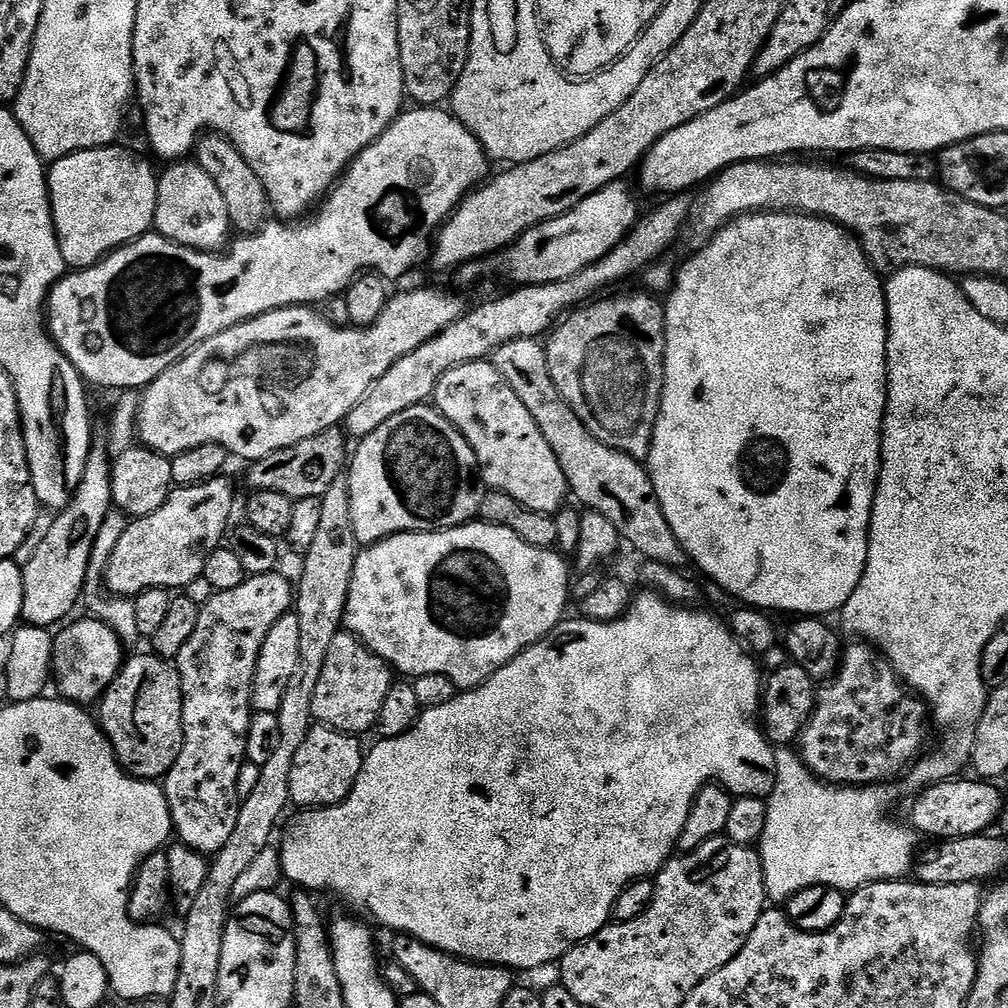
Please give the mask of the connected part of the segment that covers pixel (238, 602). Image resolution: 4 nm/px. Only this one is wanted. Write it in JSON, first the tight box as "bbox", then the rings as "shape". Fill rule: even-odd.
{"bbox":[162,571,294,854],"shape":[[[283,571],[267,572],[257,576],[249,576],[242,582],[242,586],[234,586],[234,590],[217,592],[212,595],[210,602],[206,602],[200,610],[198,626],[194,634],[190,634],[190,642],[182,646],[182,654],[176,657],[174,664],[180,673],[181,680],[181,698],[182,698],[182,748],[178,754],[177,761],[174,762],[167,774],[162,780],[162,787],[166,794],[166,802],[170,806],[170,818],[172,819],[172,831],[175,839],[181,844],[190,846],[196,852],[205,854],[215,854],[221,852],[230,842],[230,834],[234,834],[234,825],[238,822],[238,810],[240,809],[240,798],[238,796],[237,781],[238,772],[246,761],[246,738],[248,737],[248,727],[254,715],[252,710],[252,683],[254,674],[258,666],[258,654],[262,650],[262,642],[266,642],[266,634],[287,612],[294,608],[294,584],[287,580],[282,574]]]}

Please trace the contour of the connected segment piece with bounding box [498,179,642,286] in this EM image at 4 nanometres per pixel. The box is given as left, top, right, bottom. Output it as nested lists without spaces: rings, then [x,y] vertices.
[[[627,179],[615,180],[598,194],[582,198],[574,210],[526,230],[526,234],[508,245],[499,253],[498,260],[502,267],[508,268],[512,284],[527,286],[562,282],[566,278],[574,278],[574,274],[586,270],[586,266],[606,258],[614,246],[626,239],[642,215],[642,207],[635,194],[628,192],[628,183]]]

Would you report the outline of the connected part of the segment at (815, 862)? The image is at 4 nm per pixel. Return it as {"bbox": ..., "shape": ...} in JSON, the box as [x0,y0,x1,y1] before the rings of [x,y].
{"bbox":[758,746,918,902],"shape":[[[784,746],[777,751],[776,754],[776,781],[774,782],[774,790],[766,797],[768,805],[768,813],[766,814],[766,830],[762,834],[758,851],[760,859],[764,862],[764,894],[769,901],[780,900],[786,902],[794,894],[798,894],[798,890],[806,890],[810,886],[830,886],[831,888],[839,888],[841,890],[855,890],[863,888],[866,884],[876,884],[880,880],[900,880],[901,878],[913,871],[914,859],[912,855],[916,852],[916,840],[918,836],[911,827],[899,824],[896,820],[888,820],[888,816],[884,811],[891,806],[896,800],[896,792],[892,789],[891,783],[887,784],[869,784],[867,786],[841,786],[838,784],[827,784],[825,780],[819,780],[811,770],[804,765],[804,761],[791,747]]]}

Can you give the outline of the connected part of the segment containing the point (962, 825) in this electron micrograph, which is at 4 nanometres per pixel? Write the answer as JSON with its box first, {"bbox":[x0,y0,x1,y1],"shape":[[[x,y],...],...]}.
{"bbox":[910,778,1004,842],"shape":[[[979,778],[964,779],[944,780],[941,784],[933,784],[932,787],[923,789],[917,795],[920,797],[912,804],[910,824],[921,837],[937,836],[937,841],[943,842],[979,836],[991,829],[988,827],[999,818],[1000,811],[1004,808],[1004,800],[996,789],[997,785]]]}

